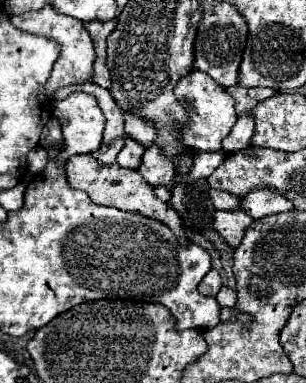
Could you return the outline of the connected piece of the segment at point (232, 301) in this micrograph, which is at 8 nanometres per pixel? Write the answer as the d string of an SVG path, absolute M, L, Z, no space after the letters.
M223 286L223 288L219 290L219 294L215 296L215 300L219 302L219 306L235 306L235 304L237 304L237 294L235 294L235 290Z

